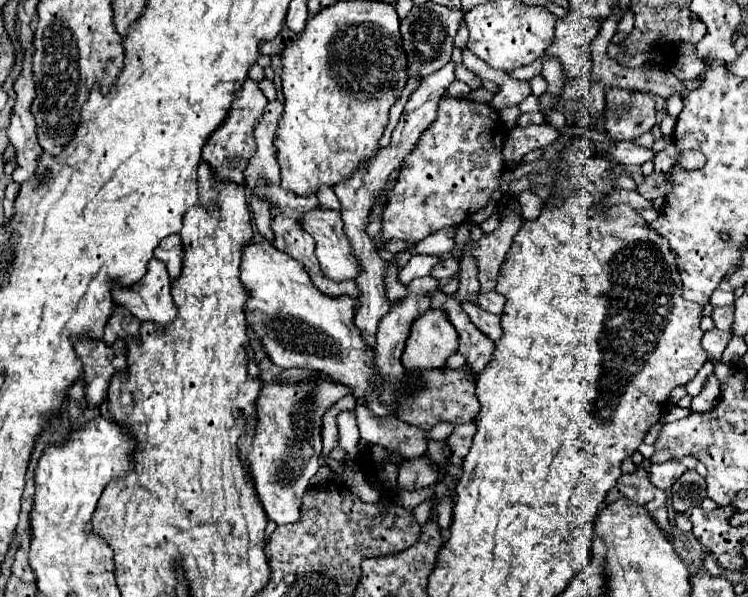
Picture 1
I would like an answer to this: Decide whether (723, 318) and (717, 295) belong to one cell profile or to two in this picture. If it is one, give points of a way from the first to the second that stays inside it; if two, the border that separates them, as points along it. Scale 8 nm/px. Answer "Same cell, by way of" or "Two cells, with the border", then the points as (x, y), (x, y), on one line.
Two cells, with the border (714, 308), (734, 306)

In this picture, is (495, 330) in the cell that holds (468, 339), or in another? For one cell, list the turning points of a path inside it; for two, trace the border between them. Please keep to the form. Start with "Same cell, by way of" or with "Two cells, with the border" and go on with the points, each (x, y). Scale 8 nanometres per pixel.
Two cells, with the border (461, 302), (461, 307), (469, 316), (471, 323), (485, 337), (495, 342)

